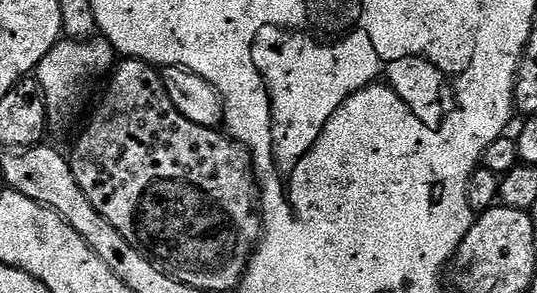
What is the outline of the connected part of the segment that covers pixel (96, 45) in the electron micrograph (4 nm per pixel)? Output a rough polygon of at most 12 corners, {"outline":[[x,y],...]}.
{"outline":[[61,39],[37,80],[47,120],[67,125],[117,54],[102,39]]}

